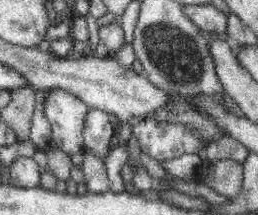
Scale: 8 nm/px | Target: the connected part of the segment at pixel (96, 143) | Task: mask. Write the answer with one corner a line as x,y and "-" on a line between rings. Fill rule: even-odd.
92,108
84,122
84,147
95,157
105,159
110,154
109,143
113,128
114,124
109,121
109,114
101,109

